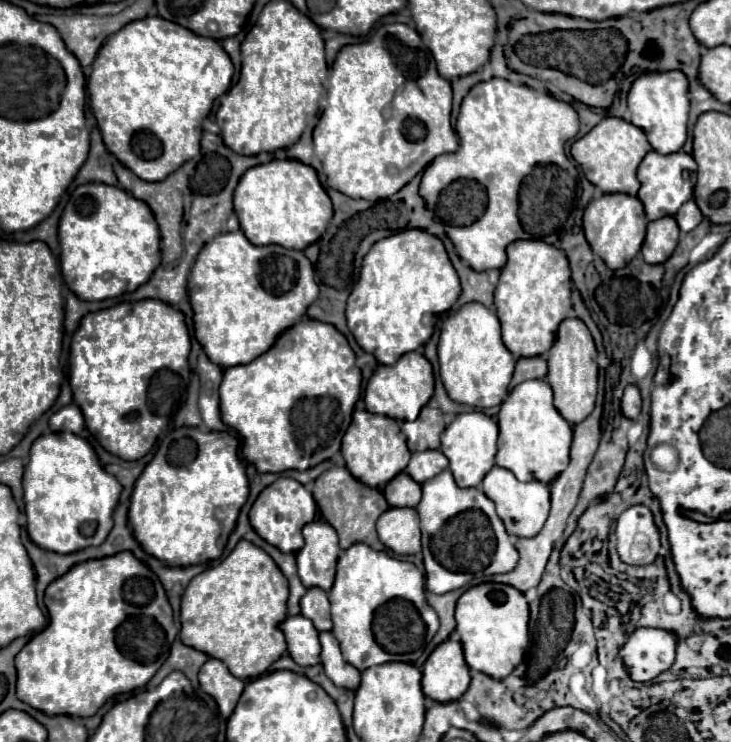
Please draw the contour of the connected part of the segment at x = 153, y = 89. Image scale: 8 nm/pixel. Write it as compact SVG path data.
M161 16L133 20L117 34L111 34L103 42L91 68L87 94L103 142L121 164L145 182L161 182L183 162L199 154L201 122L211 112L213 100L229 88L233 78L233 64L217 40L197 36Z

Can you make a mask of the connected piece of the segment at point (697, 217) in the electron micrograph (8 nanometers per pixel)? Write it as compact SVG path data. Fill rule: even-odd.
M689 200L689 202L685 202L685 206L681 206L675 220L677 220L677 226L681 232L691 232L703 220L703 216L701 216L695 200Z

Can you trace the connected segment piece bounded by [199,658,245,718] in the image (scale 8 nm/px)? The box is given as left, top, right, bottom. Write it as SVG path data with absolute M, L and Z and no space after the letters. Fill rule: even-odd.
M209 658L201 672L199 672L199 684L201 688L215 698L219 710L221 710L221 716L229 718L245 684L243 680L235 678L227 666L221 662L221 660L215 660L215 658Z

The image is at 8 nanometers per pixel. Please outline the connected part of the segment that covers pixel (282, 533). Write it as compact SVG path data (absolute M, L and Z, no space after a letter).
M279 478L257 496L257 500L251 506L249 520L251 520L253 530L261 538L265 538L269 544L277 546L279 550L285 550L285 554L287 554L287 552L301 550L301 546L305 544L301 530L305 524L313 522L315 512L317 512L315 500L303 484L299 484L293 478Z

